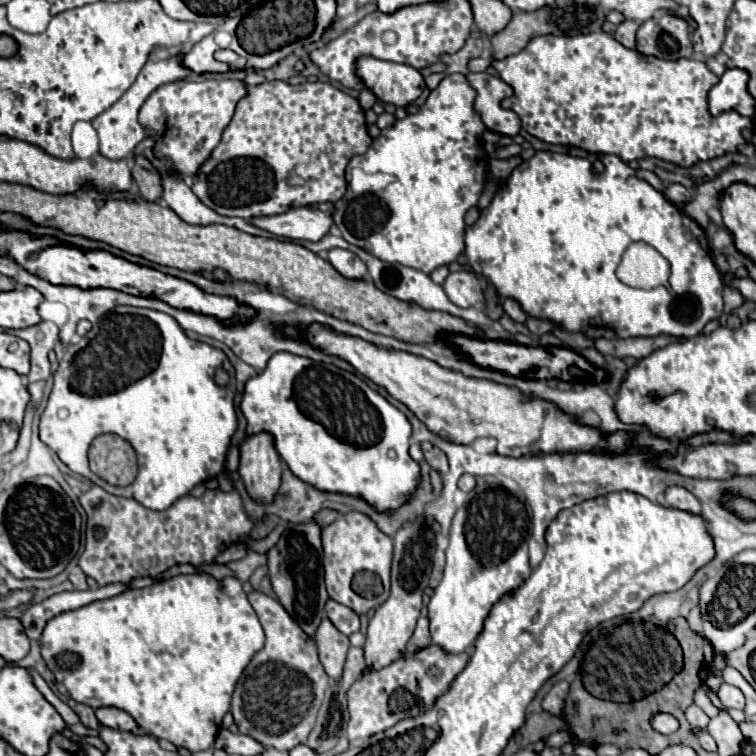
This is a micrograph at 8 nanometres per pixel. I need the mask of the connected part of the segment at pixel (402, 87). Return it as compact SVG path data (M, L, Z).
M362 57L358 61L356 75L382 103L392 103L396 107L414 103L426 87L422 73L412 65L380 61L374 57Z

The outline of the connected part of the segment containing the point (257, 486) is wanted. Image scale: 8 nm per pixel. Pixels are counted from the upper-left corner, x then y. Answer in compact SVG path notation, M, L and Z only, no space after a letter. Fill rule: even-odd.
M262 431L248 435L240 445L238 473L252 499L270 503L280 487L280 455L272 435Z

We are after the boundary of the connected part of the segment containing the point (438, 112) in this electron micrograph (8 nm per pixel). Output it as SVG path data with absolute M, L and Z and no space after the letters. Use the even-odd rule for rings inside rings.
M460 73L446 75L438 89L434 89L428 101L422 105L420 113L398 119L392 127L382 129L380 137L372 141L370 149L364 155L356 155L350 159L348 167L372 167L366 171L378 171L376 161L360 161L360 159L380 159L380 171L396 171L396 183L388 185L376 193L354 197L346 193L340 201L334 203L332 219L340 229L342 237L372 253L374 257L400 263L412 269L420 269L424 273L432 273L440 265L450 265L464 251L464 215L470 207L478 203L482 187L486 183L486 163L488 155L480 149L480 135L484 133L484 123L480 115L474 111L476 91L468 85L466 77Z

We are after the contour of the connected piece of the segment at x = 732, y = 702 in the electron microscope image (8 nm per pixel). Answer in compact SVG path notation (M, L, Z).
M722 683L718 689L718 699L726 705L726 707L734 707L734 709L744 709L744 695L740 695L740 689Z

